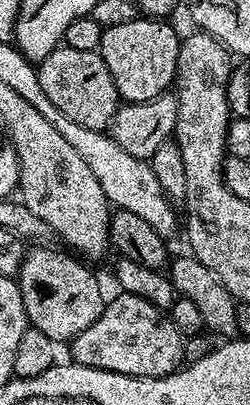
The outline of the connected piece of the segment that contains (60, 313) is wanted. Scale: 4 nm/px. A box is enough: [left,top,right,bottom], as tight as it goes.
[16,245,104,345]

